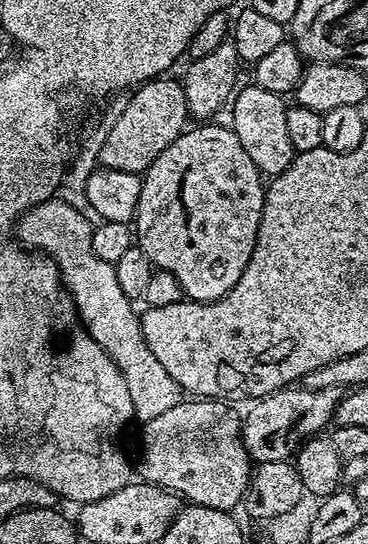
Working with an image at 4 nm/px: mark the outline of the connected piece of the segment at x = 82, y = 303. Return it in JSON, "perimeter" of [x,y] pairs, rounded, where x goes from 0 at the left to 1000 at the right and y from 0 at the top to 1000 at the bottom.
{"perimeter":[[[149,360],[65,388],[43,410],[46,443],[111,463],[158,487],[158,504],[201,553],[220,597],[261,625],[261,632],[288,643],[315,676],[326,676],[337,706],[348,706],[348,728],[359,728],[364,744],[364,768],[378,778],[424,772],[424,765],[438,765],[443,757],[457,757],[457,750],[497,737],[500,719],[478,706],[478,699],[467,699],[467,691],[457,691],[435,662],[424,662],[413,640],[402,640],[378,572],[364,572],[367,557],[337,544],[326,520],[315,517],[307,480],[250,460],[250,449],[261,443],[250,408],[207,381],[163,366]]]}

